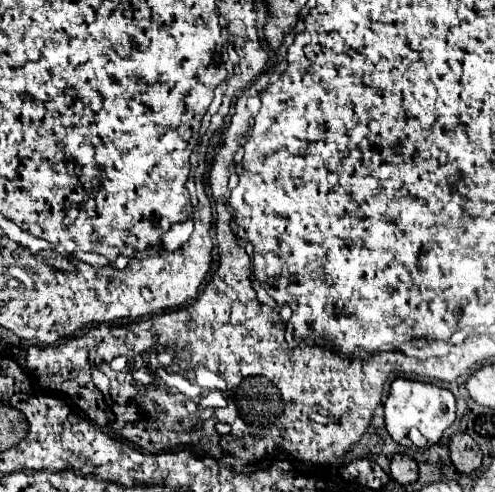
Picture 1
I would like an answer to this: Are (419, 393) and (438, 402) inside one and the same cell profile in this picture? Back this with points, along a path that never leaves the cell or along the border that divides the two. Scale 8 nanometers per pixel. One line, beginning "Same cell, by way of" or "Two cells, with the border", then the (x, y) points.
Same cell, by way of (429, 394)

